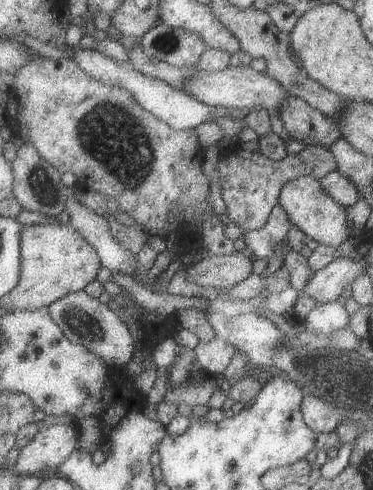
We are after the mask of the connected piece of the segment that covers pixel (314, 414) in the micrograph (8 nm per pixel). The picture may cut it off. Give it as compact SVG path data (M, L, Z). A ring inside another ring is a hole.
M309 395L304 396L301 408L306 425L317 435L335 431L338 421L347 416L345 411L334 409L332 405L328 405L328 403L320 401L317 397Z

